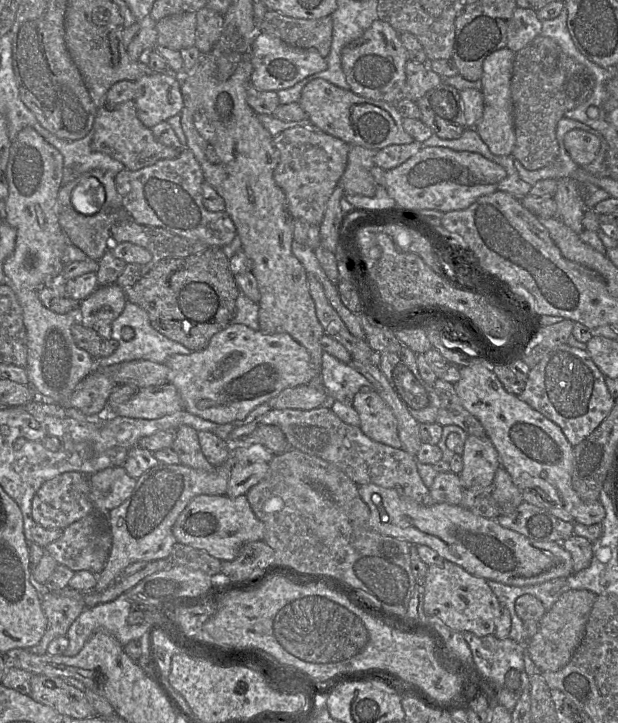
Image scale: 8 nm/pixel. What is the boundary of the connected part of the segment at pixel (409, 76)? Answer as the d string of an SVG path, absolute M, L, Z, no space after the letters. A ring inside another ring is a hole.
M408 60L405 74L406 81L401 96L414 102L442 82L442 77L432 71L427 63Z

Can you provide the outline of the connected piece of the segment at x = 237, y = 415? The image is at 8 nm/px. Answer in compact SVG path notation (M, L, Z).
M230 324L222 331L216 333L210 340L208 346L201 351L194 351L189 355L175 354L168 358L165 363L169 368L169 383L173 384L178 390L183 408L187 412L199 416L203 419L218 423L226 424L236 420L243 420L255 407L267 403L271 398L278 395L282 390L294 388L299 385L307 385L315 376L316 371L310 362L310 355L305 347L293 339L289 334L265 334L260 330L254 331L243 324Z

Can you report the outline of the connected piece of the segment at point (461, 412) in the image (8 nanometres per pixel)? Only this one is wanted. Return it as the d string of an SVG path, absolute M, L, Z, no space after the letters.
M436 379L433 388L440 399L440 407L436 418L438 424L441 426L459 426L468 435L487 436L481 423L461 404L452 383Z

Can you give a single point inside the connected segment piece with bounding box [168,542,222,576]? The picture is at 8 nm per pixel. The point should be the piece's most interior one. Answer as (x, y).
(181, 555)

